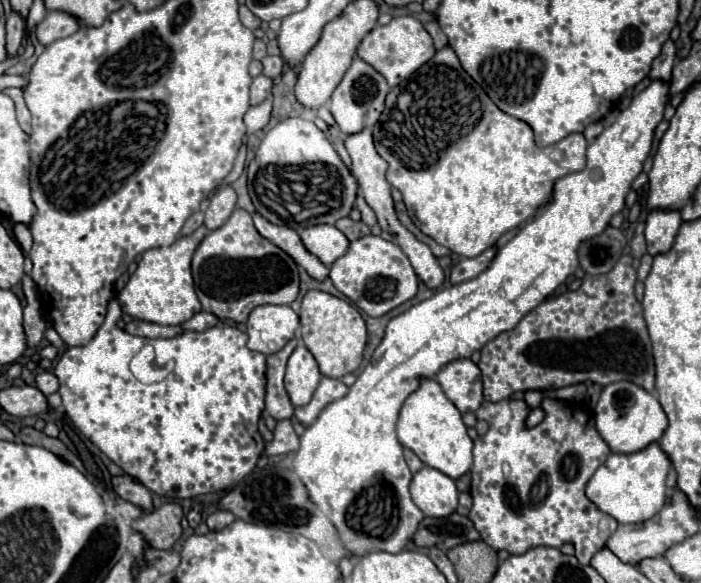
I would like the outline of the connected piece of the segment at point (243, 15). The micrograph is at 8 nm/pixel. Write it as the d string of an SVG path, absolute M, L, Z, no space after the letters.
M240 6L240 20L242 20L242 24L244 24L246 28L250 28L250 30L260 28L260 20L258 20L246 6Z

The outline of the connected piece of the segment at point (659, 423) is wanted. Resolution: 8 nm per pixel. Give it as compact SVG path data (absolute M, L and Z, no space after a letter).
M628 380L608 384L602 390L602 396L600 396L594 412L596 412L596 428L598 428L600 436L612 448L612 452L622 452L622 454L638 452L638 450L646 448L648 444L660 440L660 436L664 434L664 430L668 426L668 420L666 420L666 414L664 414L660 402L650 392L646 392L644 388L640 388L638 384L632 384Z

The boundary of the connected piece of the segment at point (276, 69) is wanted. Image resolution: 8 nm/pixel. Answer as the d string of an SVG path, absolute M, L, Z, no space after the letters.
M266 56L262 60L262 64L264 64L264 74L268 78L276 78L282 72L282 68L284 68L284 60L280 56Z

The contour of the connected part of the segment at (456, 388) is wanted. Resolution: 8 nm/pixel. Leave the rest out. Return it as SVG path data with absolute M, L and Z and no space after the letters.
M470 358L448 362L436 376L444 394L452 404L464 412L476 412L482 404L482 378L480 368Z

